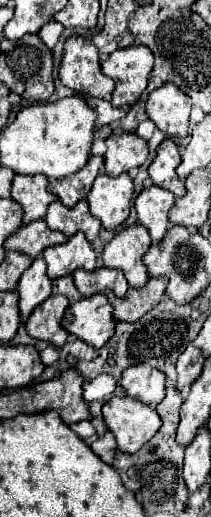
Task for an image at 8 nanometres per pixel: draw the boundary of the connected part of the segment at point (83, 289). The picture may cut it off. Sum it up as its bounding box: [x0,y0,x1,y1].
[73,267,127,297]

